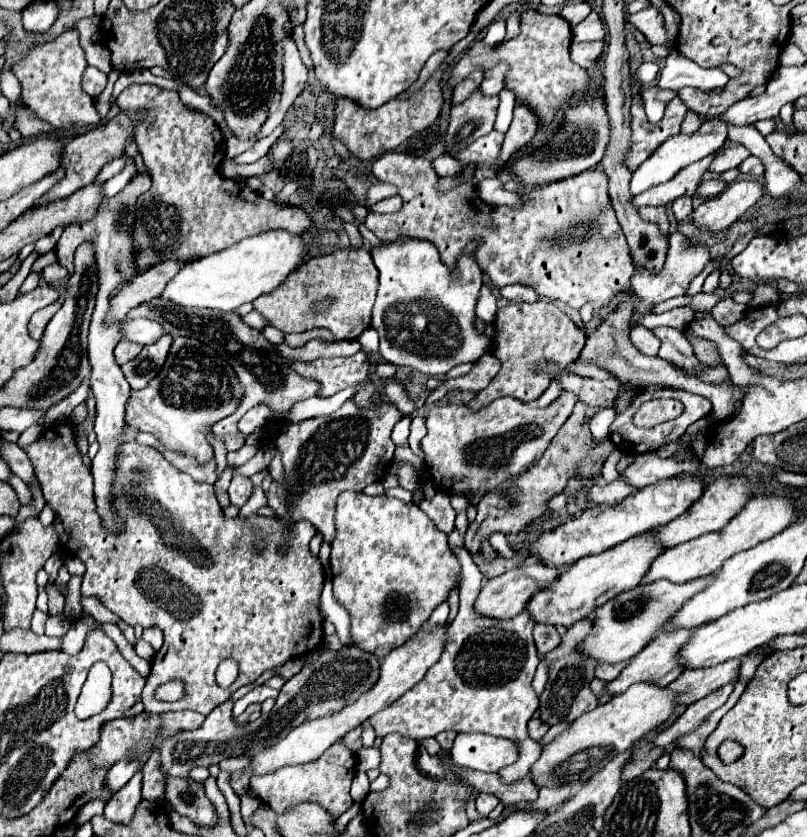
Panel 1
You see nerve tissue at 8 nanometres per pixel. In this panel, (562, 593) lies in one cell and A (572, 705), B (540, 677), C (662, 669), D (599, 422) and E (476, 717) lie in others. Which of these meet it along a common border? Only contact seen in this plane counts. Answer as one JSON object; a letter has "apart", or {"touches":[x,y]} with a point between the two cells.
{"A":{"touches":[578,620]},"B":"apart","C":"apart","D":"apart","E":{"touches":[531,616]}}

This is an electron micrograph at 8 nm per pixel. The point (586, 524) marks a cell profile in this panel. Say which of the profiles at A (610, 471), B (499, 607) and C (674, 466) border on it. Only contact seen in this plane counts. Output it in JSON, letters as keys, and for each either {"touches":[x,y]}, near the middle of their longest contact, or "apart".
{"A":"apart","B":{"touches":[549,564]},"C":{"touches":[667,478]}}

